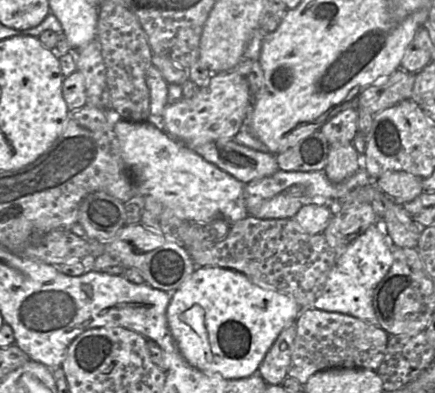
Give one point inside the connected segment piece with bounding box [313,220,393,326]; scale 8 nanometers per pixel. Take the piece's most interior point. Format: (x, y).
(348, 288)

